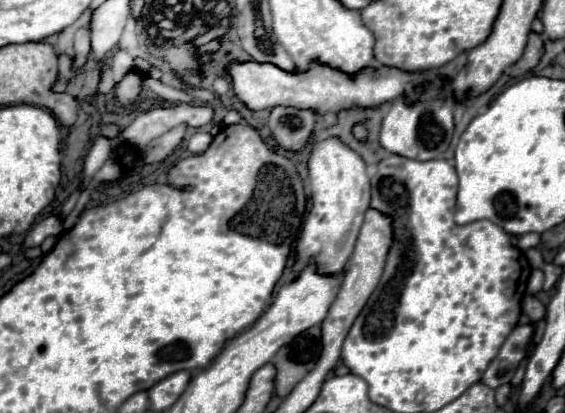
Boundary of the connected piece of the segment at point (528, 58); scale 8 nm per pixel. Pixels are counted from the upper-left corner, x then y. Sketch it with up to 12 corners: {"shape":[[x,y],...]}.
{"shape":[[531,31],[523,57],[509,67],[523,77],[539,63],[543,37]]}

